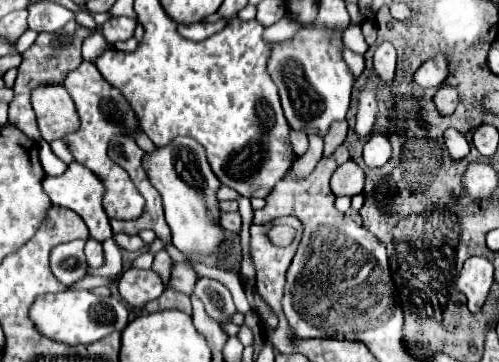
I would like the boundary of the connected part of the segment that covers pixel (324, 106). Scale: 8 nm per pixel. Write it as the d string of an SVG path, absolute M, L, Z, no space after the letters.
M305 28L297 32L291 40L273 46L269 60L269 74L279 88L285 118L293 130L323 138L333 122L345 120L355 76L345 64L341 48L343 42L339 34L315 28Z

